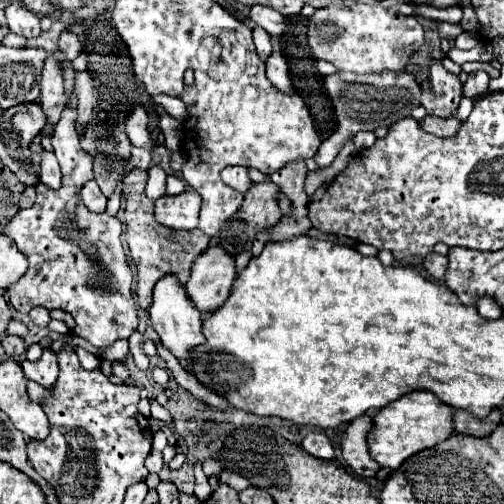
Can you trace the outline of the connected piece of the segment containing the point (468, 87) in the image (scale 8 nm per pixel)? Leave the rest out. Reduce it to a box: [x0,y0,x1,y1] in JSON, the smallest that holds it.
[464,71,490,99]

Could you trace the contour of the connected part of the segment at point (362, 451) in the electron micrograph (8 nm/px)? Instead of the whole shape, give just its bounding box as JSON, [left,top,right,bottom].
[342,415,380,477]

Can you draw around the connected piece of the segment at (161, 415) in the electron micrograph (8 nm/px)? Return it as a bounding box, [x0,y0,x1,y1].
[150,399,173,424]

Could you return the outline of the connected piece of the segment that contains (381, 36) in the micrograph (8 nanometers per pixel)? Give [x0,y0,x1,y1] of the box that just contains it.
[308,5,424,73]

